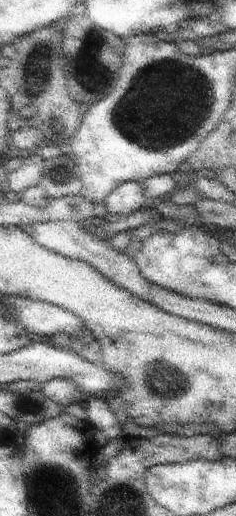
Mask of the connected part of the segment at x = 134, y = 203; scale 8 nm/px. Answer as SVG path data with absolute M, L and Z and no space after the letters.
M127 182L115 188L105 201L106 209L115 215L129 216L131 213L138 212L145 208L148 195L145 185L139 182Z

